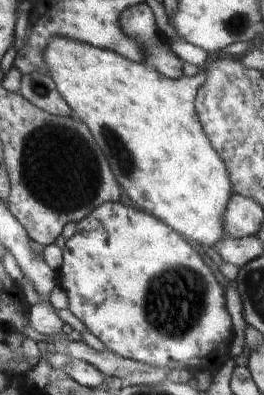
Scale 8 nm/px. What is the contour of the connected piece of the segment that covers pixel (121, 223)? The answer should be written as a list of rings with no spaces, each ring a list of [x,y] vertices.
[[[119,201],[102,203],[95,208],[86,218],[76,223],[76,232],[70,239],[66,239],[62,249],[63,262],[60,271],[57,273],[58,285],[66,292],[68,296],[68,310],[86,326],[87,330],[94,334],[98,340],[105,344],[105,350],[110,350],[122,358],[136,360],[148,366],[158,366],[158,368],[188,369],[197,372],[197,370],[213,374],[222,366],[230,356],[231,341],[234,336],[232,318],[226,309],[225,288],[216,280],[214,272],[210,269],[202,256],[192,248],[192,244],[186,242],[177,232],[164,224],[154,215],[146,214],[142,209],[124,206]]]

